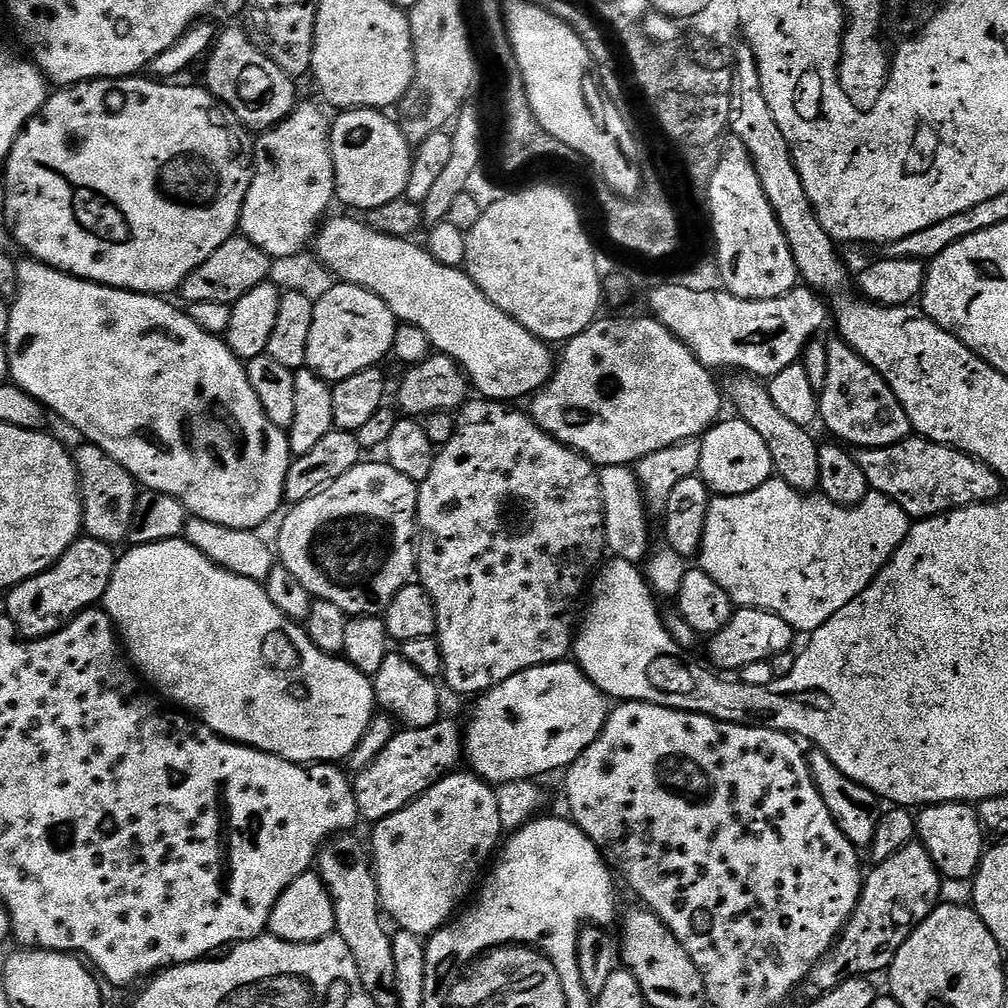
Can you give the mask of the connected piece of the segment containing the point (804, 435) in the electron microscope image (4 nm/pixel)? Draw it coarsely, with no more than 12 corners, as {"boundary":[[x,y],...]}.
{"boundary":[[736,374],[727,399],[770,446],[775,475],[815,493],[820,444],[774,406],[767,383]]}

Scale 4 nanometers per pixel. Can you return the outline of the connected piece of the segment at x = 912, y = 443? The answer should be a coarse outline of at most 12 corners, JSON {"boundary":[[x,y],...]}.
{"boundary":[[946,444],[862,448],[871,491],[910,518],[995,502],[1005,481]]}

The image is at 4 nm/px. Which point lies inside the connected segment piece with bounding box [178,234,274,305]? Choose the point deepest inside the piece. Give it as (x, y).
(237, 266)

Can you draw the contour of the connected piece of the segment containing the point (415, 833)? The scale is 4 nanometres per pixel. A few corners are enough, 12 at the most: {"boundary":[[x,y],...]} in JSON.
{"boundary":[[439,777],[375,821],[380,907],[431,936],[505,831],[496,788]]}

